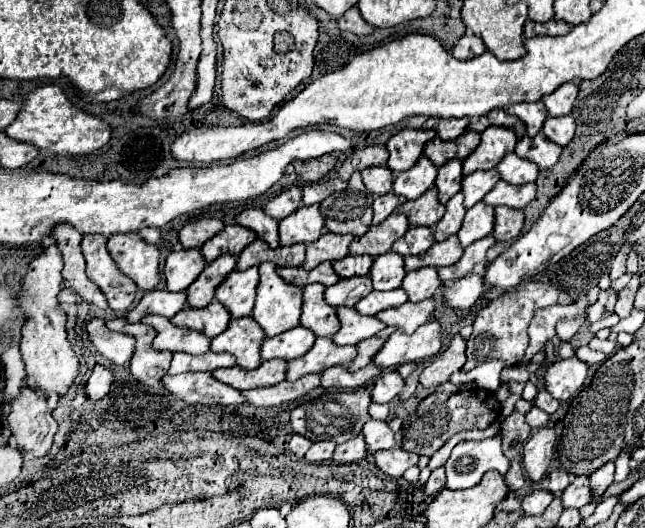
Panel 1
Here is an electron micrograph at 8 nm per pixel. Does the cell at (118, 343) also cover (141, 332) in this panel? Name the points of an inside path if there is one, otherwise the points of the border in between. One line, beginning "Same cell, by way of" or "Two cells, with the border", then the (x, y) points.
Two cells, with the border (106, 320), (109, 330), (135, 337), (136, 348), (129, 368)

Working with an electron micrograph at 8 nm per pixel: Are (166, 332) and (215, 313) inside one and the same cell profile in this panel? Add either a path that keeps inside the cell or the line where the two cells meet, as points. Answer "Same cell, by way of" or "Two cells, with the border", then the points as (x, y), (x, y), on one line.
Two cells, with the border (170, 319), (175, 326), (202, 332), (205, 336), (212, 339)

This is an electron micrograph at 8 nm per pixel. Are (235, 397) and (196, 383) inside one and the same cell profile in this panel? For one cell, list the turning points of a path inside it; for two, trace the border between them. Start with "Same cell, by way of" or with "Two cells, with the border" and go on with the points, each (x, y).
Same cell, by way of (216, 388)

